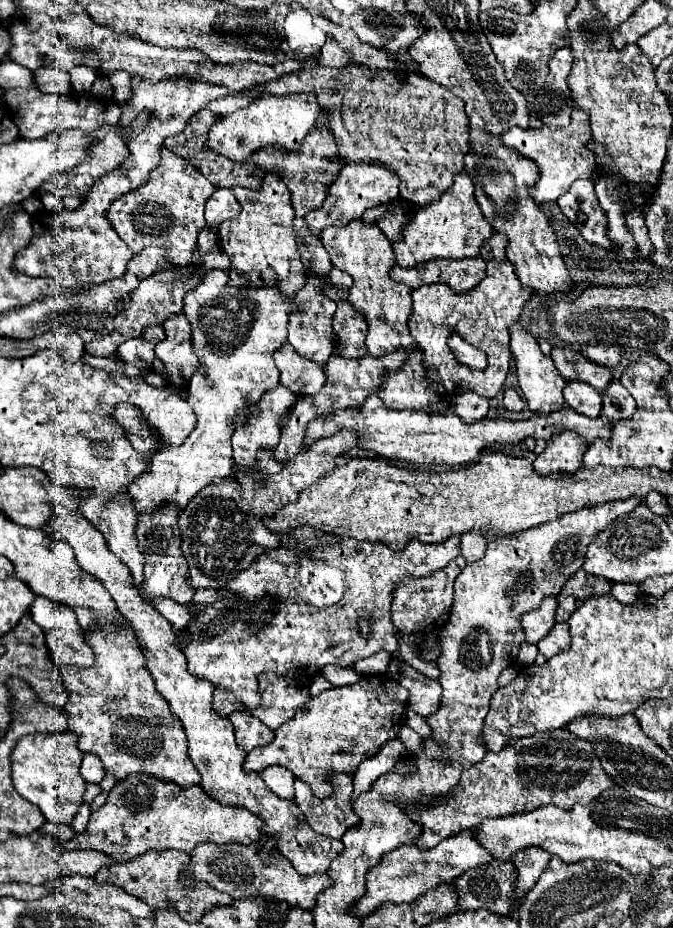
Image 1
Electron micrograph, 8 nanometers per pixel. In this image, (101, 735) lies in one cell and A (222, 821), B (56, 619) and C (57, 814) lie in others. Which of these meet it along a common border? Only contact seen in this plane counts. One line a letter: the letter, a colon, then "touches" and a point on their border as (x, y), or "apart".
A: touches (159, 779)
B: touches (92, 651)
C: touches (76, 740)

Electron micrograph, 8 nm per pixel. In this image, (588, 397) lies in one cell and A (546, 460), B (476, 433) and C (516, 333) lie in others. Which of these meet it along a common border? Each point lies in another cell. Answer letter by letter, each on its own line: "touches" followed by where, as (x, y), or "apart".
A: apart
B: touches (581, 413)
C: touches (563, 395)

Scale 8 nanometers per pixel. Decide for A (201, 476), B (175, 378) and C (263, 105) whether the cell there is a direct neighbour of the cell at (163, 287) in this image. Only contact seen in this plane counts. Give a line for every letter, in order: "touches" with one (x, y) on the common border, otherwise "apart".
A: touches (186, 292)
B: touches (172, 316)
C: apart

